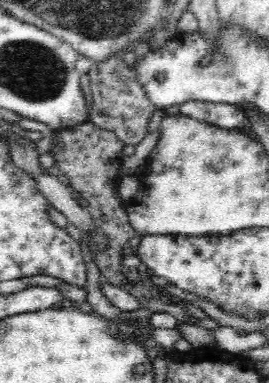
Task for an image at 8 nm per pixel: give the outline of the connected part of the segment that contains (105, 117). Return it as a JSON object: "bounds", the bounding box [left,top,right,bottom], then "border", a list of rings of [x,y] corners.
{"bounds":[88,55,157,145],"border":[[[115,55],[106,58],[104,62],[94,62],[88,74],[93,96],[93,105],[89,112],[91,122],[116,133],[125,145],[137,145],[146,136],[149,118],[157,108],[137,81],[134,68],[126,65],[121,56]]]}

